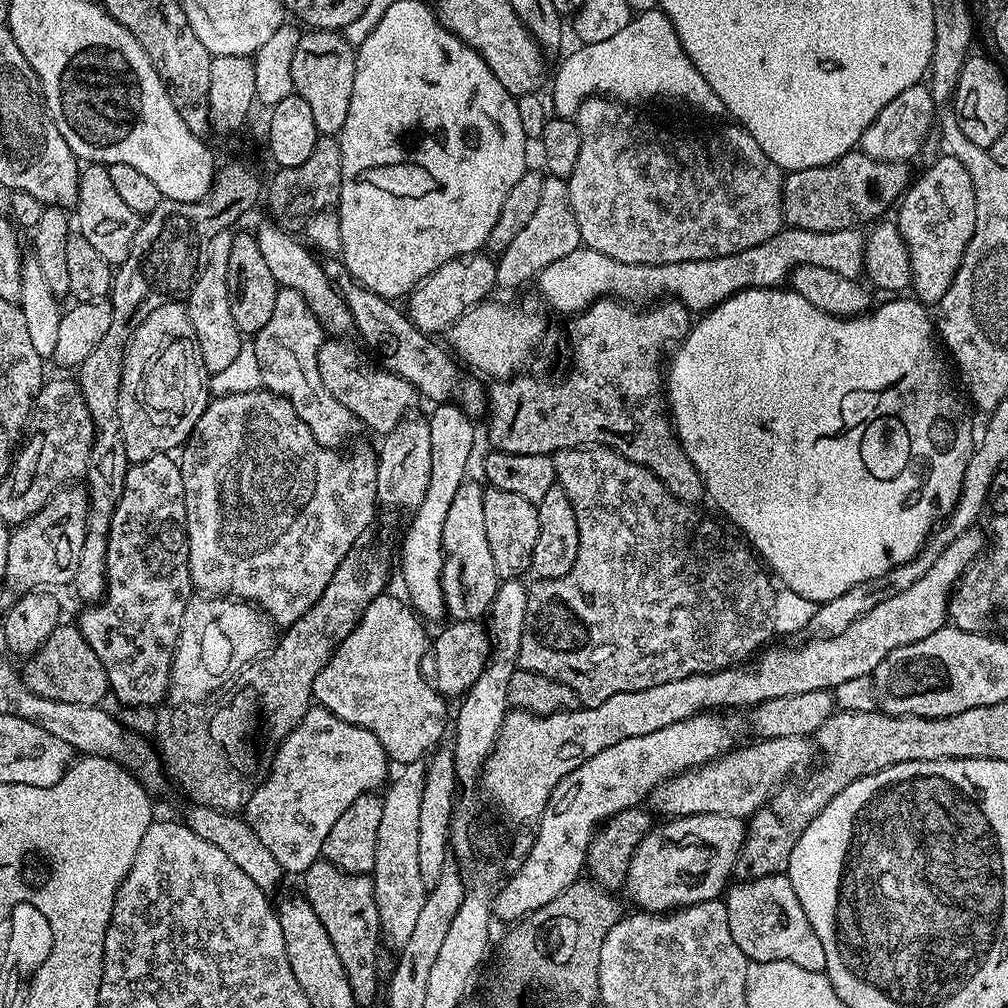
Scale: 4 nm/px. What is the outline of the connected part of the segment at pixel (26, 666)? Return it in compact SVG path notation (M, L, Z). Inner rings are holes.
M61 622L46 638L46 642L22 664L24 685L34 694L42 694L42 698L54 698L54 702L74 702L78 706L99 705L110 689L106 670L102 662L98 662L98 654L90 650L90 642L82 638L79 627L75 623Z

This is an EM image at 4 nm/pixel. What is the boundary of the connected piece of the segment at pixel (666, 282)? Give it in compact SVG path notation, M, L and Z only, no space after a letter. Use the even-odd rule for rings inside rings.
M859 227L838 230L837 232L815 232L801 228L781 228L774 238L762 242L762 246L750 246L750 250L742 250L738 254L726 254L722 258L695 260L694 262L670 262L669 264L623 264L618 258L609 258L607 254L598 254L593 248L579 247L570 250L570 254L558 258L558 262L550 262L546 270L536 277L535 287L540 287L540 296L556 312L575 314L589 308L595 300L611 298L622 300L633 306L655 301L657 298L675 298L681 300L688 311L703 314L709 308L717 308L723 300L736 292L747 288L779 288L791 277L792 271L799 264L822 266L826 270L834 270L834 274L842 274L842 278L857 279L864 271L865 233Z

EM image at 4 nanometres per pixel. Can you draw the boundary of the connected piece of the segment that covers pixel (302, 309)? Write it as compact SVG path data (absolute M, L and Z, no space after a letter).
M280 288L274 298L274 310L266 321L266 326L262 326L262 330L255 333L254 343L258 354L258 366L262 370L263 387L286 398L290 406L294 406L298 418L302 418L302 422L310 426L310 432L323 448L336 450L341 447L339 444L347 442L348 436L361 431L362 425L354 418L354 414L350 414L350 410L346 410L346 406L342 406L342 402L334 398L334 394L330 394L330 390L326 390L326 386L322 386L322 378L318 378L318 350L323 346L325 339L324 327L321 326L314 310L310 310L302 293L293 288Z

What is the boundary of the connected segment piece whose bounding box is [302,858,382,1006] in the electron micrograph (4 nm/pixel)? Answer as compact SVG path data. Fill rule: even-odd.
M321 858L302 873L302 880L302 894L310 902L314 914L318 914L322 926L326 926L330 942L334 942L338 962L342 962L342 970L346 970L346 978L357 1005L370 1003L376 996L376 987L382 984L382 976L380 980L376 973L376 954L382 948L382 937L371 879L344 872L329 860Z

